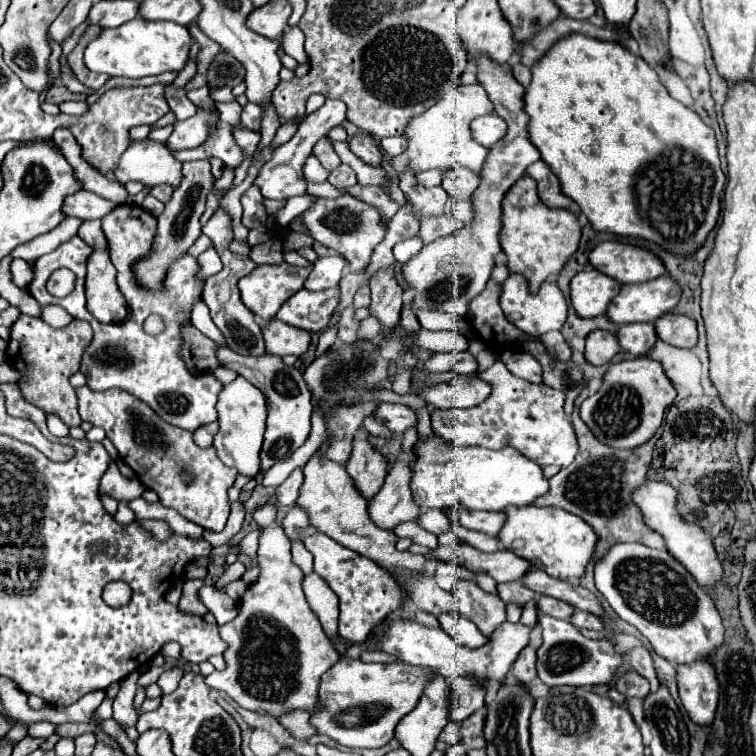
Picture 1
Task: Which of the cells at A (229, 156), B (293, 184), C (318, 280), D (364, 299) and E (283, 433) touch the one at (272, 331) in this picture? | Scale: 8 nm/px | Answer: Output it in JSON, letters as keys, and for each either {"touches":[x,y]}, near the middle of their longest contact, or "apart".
{"A":"apart","B":"apart","C":"apart","D":"apart","E":{"touches":[273,353]}}

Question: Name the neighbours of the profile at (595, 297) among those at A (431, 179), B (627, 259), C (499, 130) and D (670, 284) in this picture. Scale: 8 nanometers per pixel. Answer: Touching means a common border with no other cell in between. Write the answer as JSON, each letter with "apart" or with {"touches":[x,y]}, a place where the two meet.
{"A":"apart","B":{"touches":[607,274]},"C":"apart","D":{"touches":[612,299]}}

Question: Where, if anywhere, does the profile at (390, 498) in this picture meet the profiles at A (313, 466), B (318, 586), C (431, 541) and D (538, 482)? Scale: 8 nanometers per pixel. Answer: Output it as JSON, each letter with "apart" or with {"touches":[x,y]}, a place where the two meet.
{"A":{"touches":[373,521]},"B":"apart","C":{"touches":[402,522]},"D":{"touches":[411,492]}}

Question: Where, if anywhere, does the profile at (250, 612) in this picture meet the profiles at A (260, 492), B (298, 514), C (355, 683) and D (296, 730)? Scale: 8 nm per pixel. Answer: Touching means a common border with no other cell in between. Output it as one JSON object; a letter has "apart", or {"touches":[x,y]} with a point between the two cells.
{"A":{"touches":[261,506]},"B":{"touches":[284,531]},"C":{"touches":[319,684]},"D":{"touches":[295,708]}}

